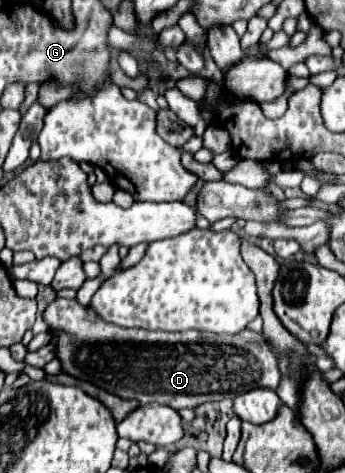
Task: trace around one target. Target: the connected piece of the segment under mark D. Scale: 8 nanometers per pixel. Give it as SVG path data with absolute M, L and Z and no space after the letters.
M55 299L43 311L43 319L51 337L57 335L55 355L61 361L65 373L85 379L107 393L113 393L121 399L135 399L139 405L147 405L157 401L161 405L169 405L173 409L183 407L199 407L207 401L223 401L233 399L239 393L249 389L277 389L281 373L277 367L277 359L269 353L265 339L261 333L253 333L243 329L237 335L213 335L213 333L199 333L199 331L181 331L181 333L167 333L167 331L143 331L143 329L123 329L111 325L97 317L97 313L75 299Z

